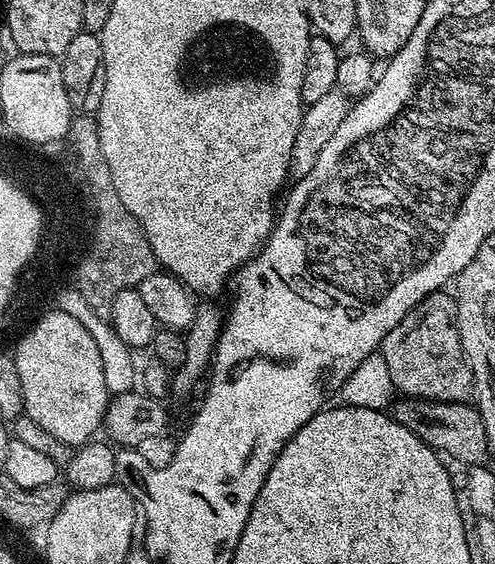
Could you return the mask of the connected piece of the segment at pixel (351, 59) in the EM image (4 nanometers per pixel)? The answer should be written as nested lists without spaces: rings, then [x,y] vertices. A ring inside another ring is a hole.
[[[357,49],[353,55],[344,55],[338,65],[338,77],[336,84],[319,101],[307,104],[304,109],[304,116],[298,125],[298,137],[294,137],[294,149],[290,157],[289,172],[296,179],[306,177],[310,169],[314,169],[314,161],[318,161],[318,153],[322,153],[322,148],[326,146],[326,141],[334,137],[338,130],[338,125],[346,117],[346,113],[352,107],[355,100],[361,99],[369,91],[374,82],[374,71],[372,75],[373,56]]]

